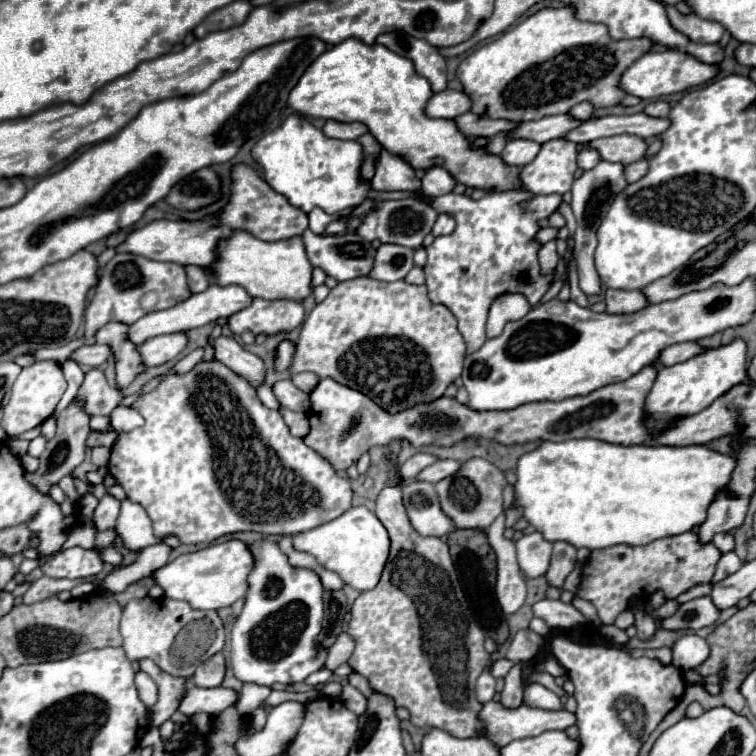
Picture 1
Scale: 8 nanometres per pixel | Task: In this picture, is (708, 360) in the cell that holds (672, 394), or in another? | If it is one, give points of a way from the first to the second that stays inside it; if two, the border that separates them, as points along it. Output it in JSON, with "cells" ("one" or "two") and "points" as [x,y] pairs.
{"cells":"one","points":[[684,389],[701,384]]}

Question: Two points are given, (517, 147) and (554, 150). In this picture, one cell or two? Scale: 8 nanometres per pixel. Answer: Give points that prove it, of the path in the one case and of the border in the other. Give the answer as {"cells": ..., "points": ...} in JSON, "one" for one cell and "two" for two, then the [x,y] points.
{"cells":"two","points":[[521,169],[522,166],[529,164],[530,162],[532,162],[532,160],[534,160],[534,158],[536,158],[537,153],[540,151],[541,145]]}

